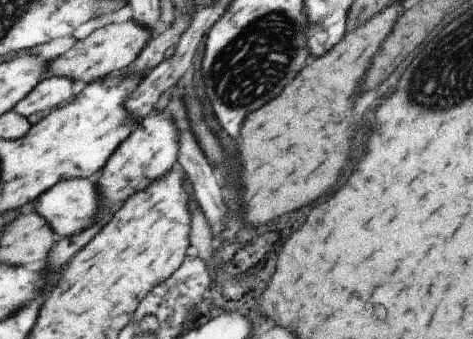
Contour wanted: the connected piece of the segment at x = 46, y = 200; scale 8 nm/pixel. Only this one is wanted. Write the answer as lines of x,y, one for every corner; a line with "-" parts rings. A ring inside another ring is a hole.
95,178
62,180
54,187
51,187
50,190
45,191
37,199
34,212
47,219
51,227
58,233
58,237
72,237
94,223
96,213
102,207
100,201
103,203
103,197
100,195
98,183
96,183

